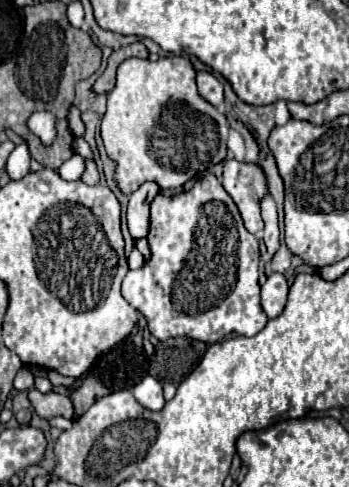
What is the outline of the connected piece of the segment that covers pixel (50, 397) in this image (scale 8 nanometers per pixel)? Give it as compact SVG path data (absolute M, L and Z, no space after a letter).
M30 389L28 399L30 399L32 407L36 409L36 413L44 419L52 419L56 415L72 419L72 415L74 415L74 405L72 405L68 395L60 395L54 391L52 393L40 393L38 389Z

